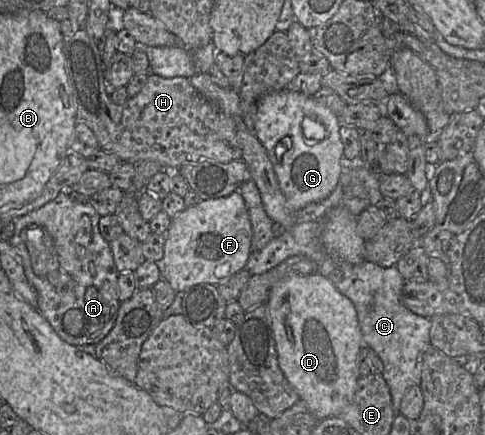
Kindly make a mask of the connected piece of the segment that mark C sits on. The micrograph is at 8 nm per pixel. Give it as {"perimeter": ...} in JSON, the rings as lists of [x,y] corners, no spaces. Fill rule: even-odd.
{"perimeter":[[[366,260],[357,264],[339,261],[337,262],[337,269],[327,278],[330,279],[340,293],[349,298],[353,303],[363,342],[365,346],[372,348],[382,361],[382,376],[390,391],[393,411],[397,415],[406,392],[410,387],[419,386],[421,383],[423,355],[430,346],[429,329],[431,327],[431,320],[413,313],[403,304],[402,287],[405,281],[396,266],[382,267]]]}

